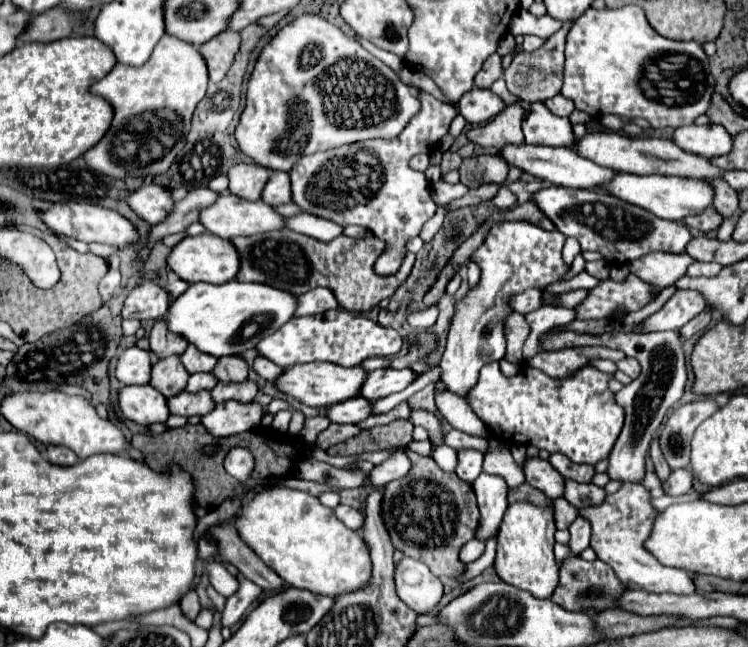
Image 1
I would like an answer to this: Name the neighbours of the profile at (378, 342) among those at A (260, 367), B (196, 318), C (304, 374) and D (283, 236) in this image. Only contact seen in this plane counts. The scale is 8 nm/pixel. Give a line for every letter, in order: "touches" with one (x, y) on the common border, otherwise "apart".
A: touches (271, 361)
B: touches (273, 332)
C: touches (322, 361)
D: touches (350, 311)

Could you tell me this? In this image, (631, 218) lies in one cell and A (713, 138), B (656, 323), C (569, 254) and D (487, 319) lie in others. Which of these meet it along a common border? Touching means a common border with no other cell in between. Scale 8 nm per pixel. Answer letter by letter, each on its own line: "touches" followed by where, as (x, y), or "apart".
A: apart
B: apart
C: touches (577, 241)
D: touches (561, 232)

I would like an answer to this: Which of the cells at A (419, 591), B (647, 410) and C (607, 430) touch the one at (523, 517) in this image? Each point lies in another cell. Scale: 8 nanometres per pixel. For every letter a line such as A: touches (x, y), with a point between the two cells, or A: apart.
A: apart
B: apart
C: apart

